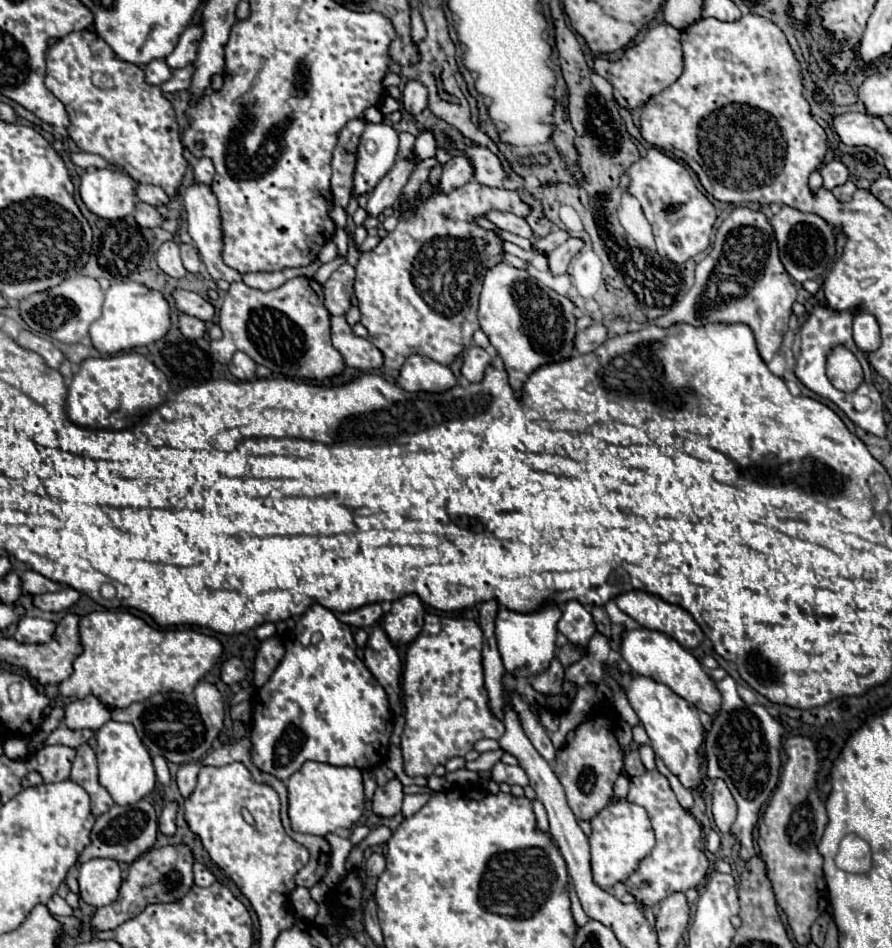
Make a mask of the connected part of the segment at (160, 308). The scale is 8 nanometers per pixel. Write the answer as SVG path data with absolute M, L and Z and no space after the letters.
M119 282L119 284L113 284L105 292L103 314L91 324L89 336L97 352L117 354L121 350L147 346L151 342L161 340L167 334L169 324L171 324L169 304L161 292L147 290L145 286L135 284L135 282Z

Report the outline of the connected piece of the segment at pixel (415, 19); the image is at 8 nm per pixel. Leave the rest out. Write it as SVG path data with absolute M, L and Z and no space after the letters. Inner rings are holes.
M411 12L411 40L415 42L415 44L419 44L423 38L425 38L425 24L423 24L423 20L421 20L421 14L419 12Z

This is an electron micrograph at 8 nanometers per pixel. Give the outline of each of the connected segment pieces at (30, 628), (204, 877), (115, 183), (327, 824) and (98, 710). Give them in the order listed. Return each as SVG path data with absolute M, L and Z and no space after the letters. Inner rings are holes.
M25 616L19 620L15 640L25 644L41 644L41 642L49 642L53 634L55 634L55 622L37 616Z
M199 862L193 864L193 874L195 874L195 884L197 886L211 886L215 882L215 876Z
M89 170L81 176L79 194L99 218L117 220L135 210L135 180L113 170Z
M305 762L289 780L289 818L295 832L325 836L339 828L351 828L363 814L363 778L357 768L337 768L321 762Z
M93 696L67 702L63 712L63 722L71 730L99 730L111 718L111 710Z

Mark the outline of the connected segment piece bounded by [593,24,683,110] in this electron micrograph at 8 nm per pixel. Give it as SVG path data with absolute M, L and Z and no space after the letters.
M669 24L653 26L647 30L643 40L627 48L619 60L593 58L593 72L611 82L615 100L621 108L635 110L639 106L645 106L651 96L669 88L683 74L683 52L681 42L677 40L679 34L681 32L677 32Z

